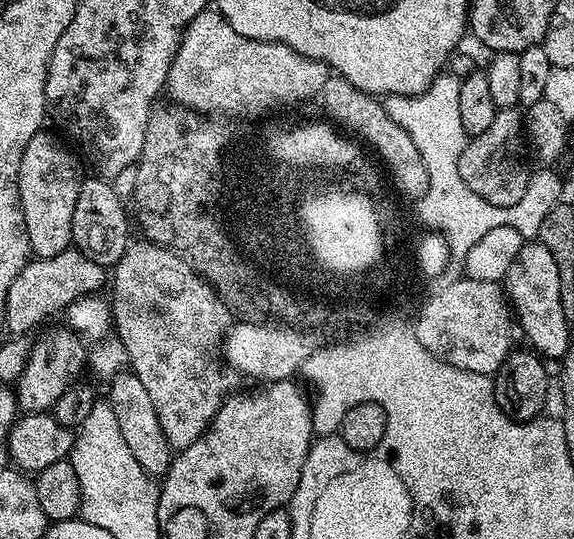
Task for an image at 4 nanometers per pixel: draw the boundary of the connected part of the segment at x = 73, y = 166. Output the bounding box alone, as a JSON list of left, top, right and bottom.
[17,133,83,258]

